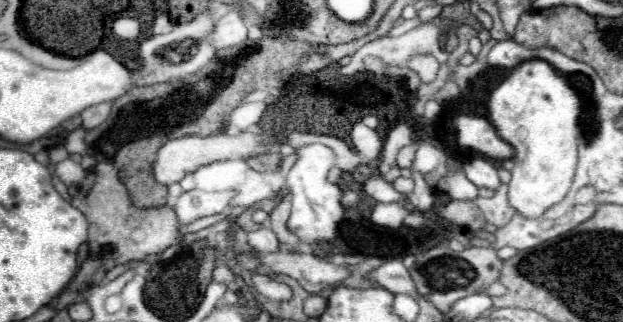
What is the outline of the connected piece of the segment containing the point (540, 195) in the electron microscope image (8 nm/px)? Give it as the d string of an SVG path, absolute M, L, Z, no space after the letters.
M534 58L518 64L512 74L494 88L488 100L488 120L496 128L498 136L512 144L514 148L514 168L512 168L512 180L510 180L510 192L508 186L502 184L492 198L476 198L476 206L482 210L484 218L494 224L494 226L506 226L516 210L526 216L526 218L538 218L542 216L552 204L560 202L566 192L570 190L576 170L578 170L578 160L580 160L580 150L584 150L584 132L582 132L582 120L584 119L583 101L580 100L578 92L566 82L566 78L546 60Z

